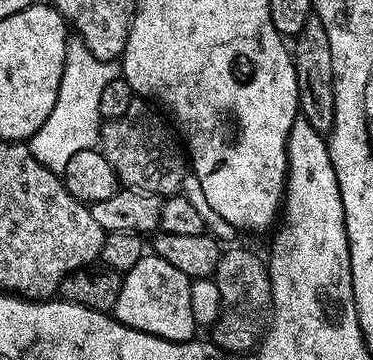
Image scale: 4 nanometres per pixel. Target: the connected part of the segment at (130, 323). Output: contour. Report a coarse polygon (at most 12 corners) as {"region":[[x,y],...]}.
{"region":[[149,252],[123,274],[112,317],[188,342],[191,279]]}

